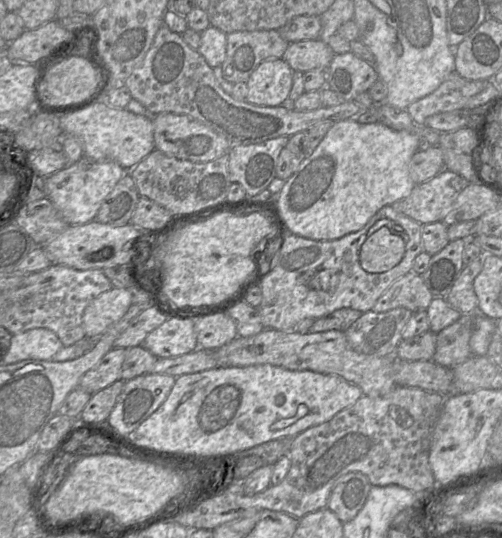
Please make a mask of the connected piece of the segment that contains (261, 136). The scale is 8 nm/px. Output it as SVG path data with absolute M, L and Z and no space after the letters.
M164 23L141 64L126 79L125 86L131 97L151 114L174 113L188 116L225 138L230 148L261 144L280 136L291 137L322 120L345 120L369 110L358 106L354 101L304 112L290 109L286 105L269 107L237 101L221 88L215 79L213 68L200 53L192 49L181 34L172 32Z

